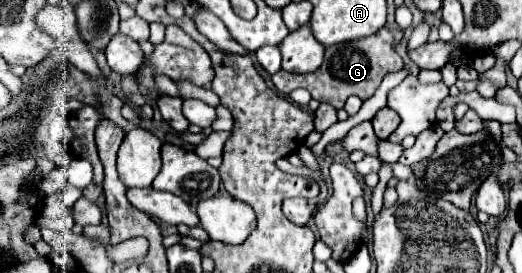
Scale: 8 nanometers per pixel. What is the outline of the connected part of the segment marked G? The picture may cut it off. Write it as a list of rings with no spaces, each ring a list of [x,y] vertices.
[[[384,26],[372,36],[328,46],[326,56],[324,56],[324,64],[316,72],[312,72],[312,74],[292,74],[292,72],[286,72],[286,70],[278,70],[272,76],[272,82],[274,82],[276,90],[284,96],[288,96],[296,88],[306,88],[306,90],[310,90],[314,100],[328,102],[336,110],[342,110],[348,96],[356,94],[362,100],[370,98],[376,92],[376,88],[380,86],[382,78],[388,72],[396,72],[400,68],[404,68],[404,62],[396,54],[396,42],[394,42],[392,32]]]

